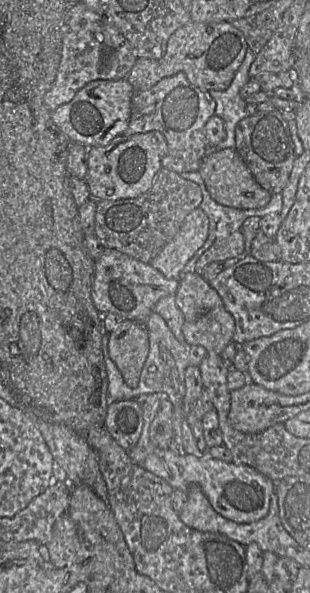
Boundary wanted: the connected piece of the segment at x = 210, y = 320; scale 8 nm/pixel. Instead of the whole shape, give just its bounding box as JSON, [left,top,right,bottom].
[182,306,234,355]

